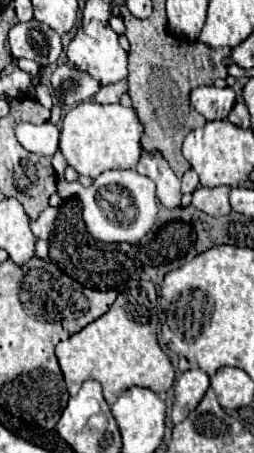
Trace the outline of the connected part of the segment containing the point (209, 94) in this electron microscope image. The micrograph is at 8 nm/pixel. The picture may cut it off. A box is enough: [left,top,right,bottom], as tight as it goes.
[191,86,237,120]

